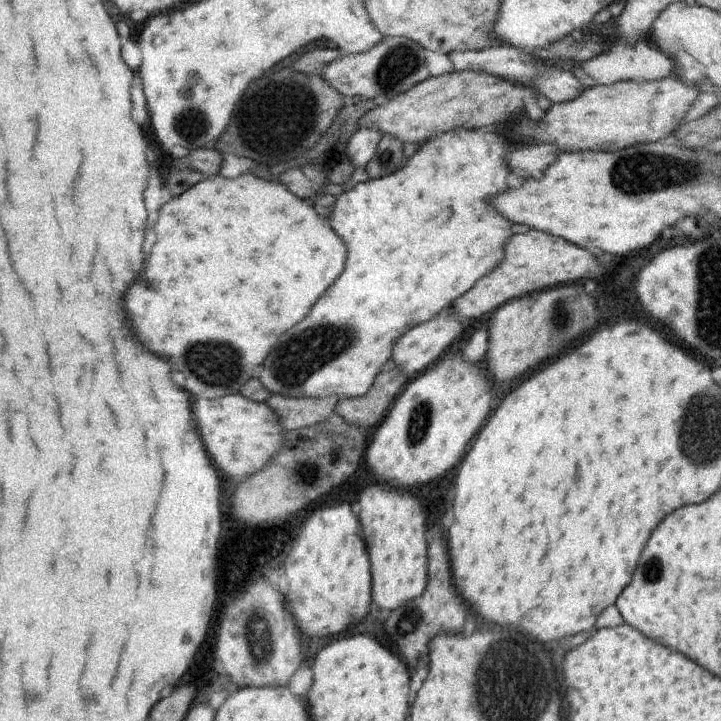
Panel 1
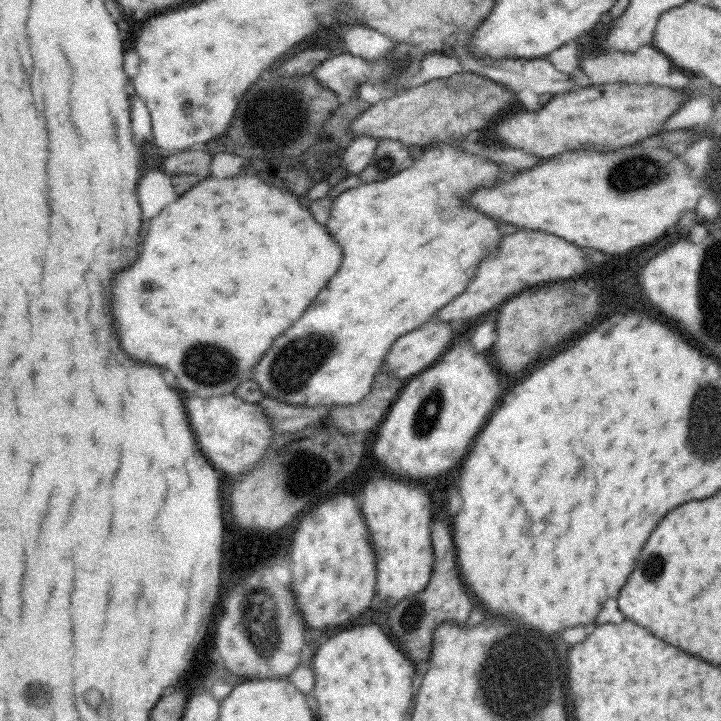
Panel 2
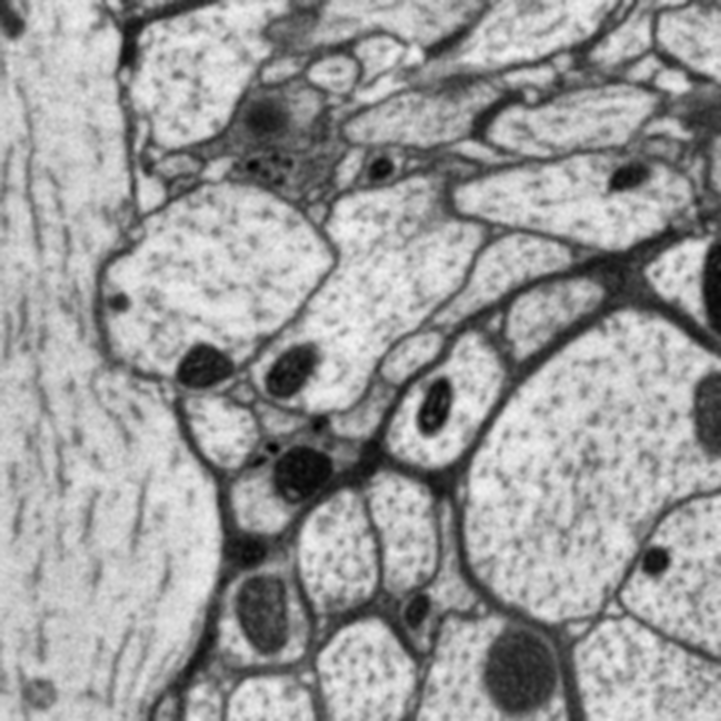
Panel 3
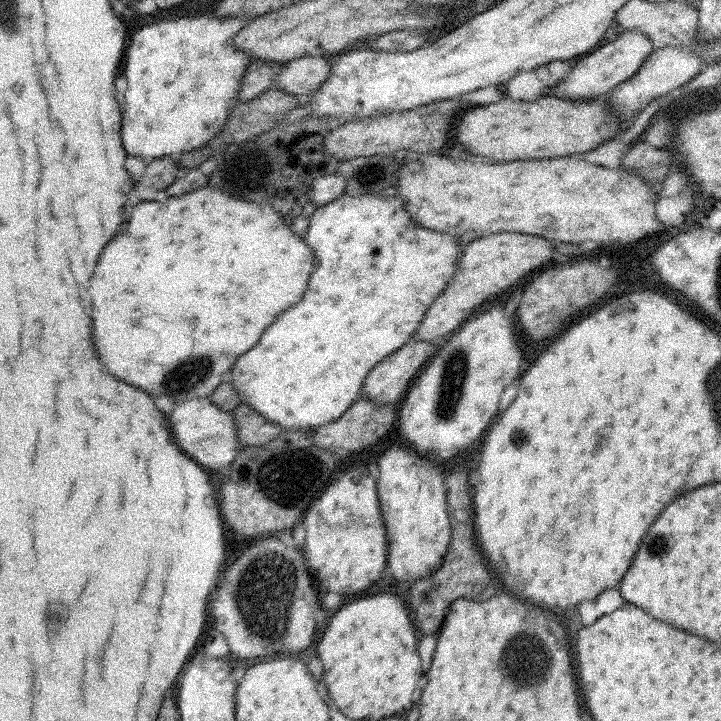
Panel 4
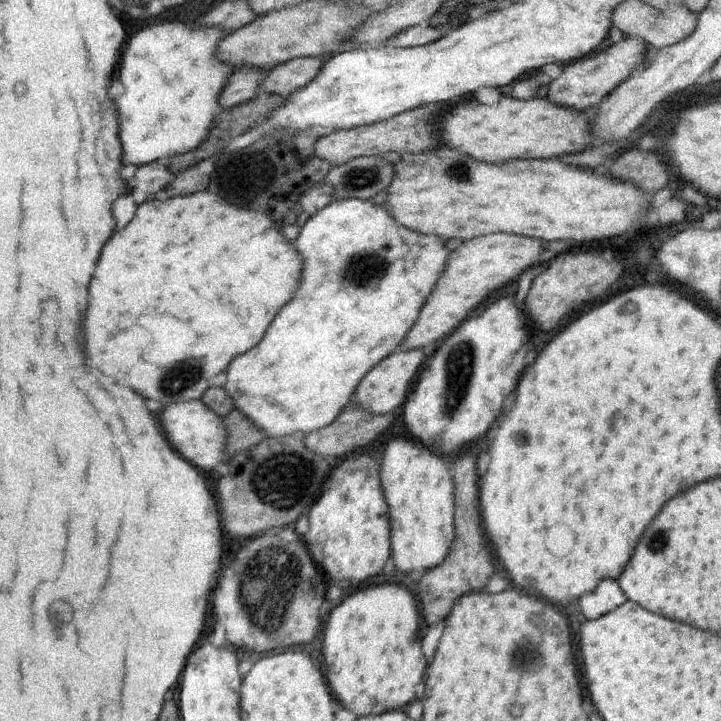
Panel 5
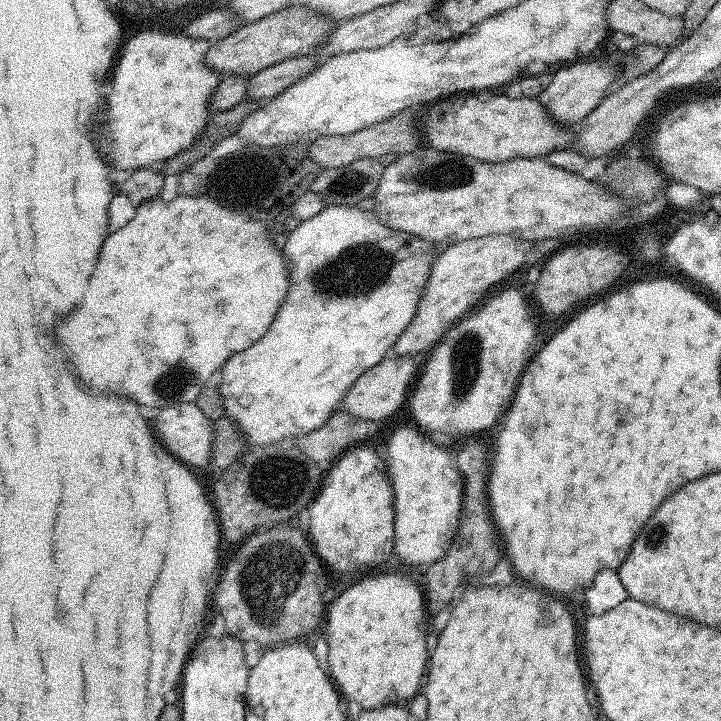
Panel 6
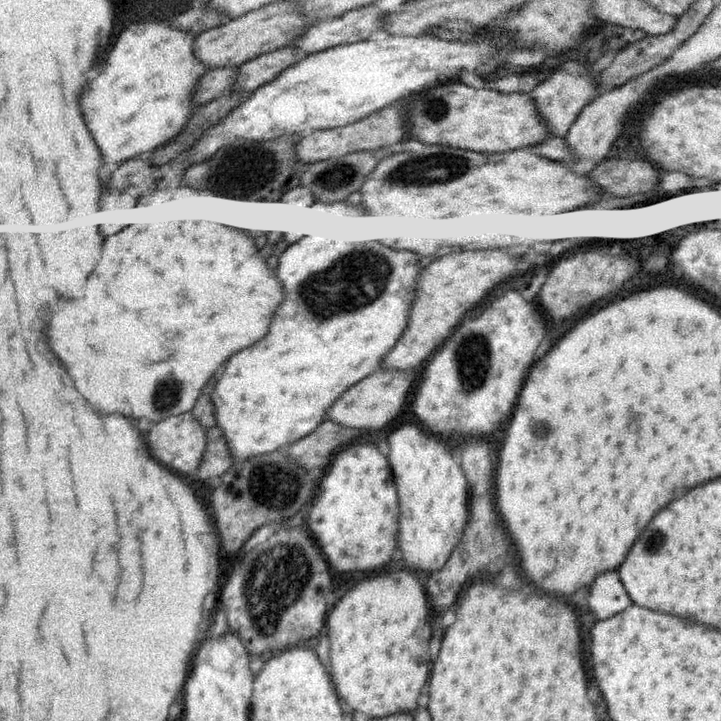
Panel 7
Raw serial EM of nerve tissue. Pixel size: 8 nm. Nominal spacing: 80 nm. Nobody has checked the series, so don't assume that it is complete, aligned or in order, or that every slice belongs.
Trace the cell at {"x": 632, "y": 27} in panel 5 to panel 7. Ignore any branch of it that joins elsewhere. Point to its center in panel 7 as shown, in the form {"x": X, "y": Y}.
{"x": 616, "y": 3}

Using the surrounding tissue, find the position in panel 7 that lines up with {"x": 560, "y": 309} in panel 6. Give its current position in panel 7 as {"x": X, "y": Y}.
{"x": 561, "y": 322}

